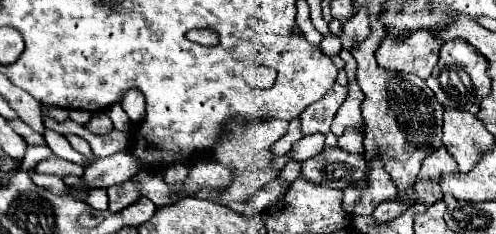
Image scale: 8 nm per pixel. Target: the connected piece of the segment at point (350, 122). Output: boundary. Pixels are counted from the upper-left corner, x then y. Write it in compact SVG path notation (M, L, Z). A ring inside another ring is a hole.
M350 79L350 93L346 97L346 101L342 103L342 107L338 109L334 123L332 123L332 133L344 133L348 127L354 127L356 123L362 121L362 113L360 113L360 103L364 99L362 89L358 87L356 79Z

